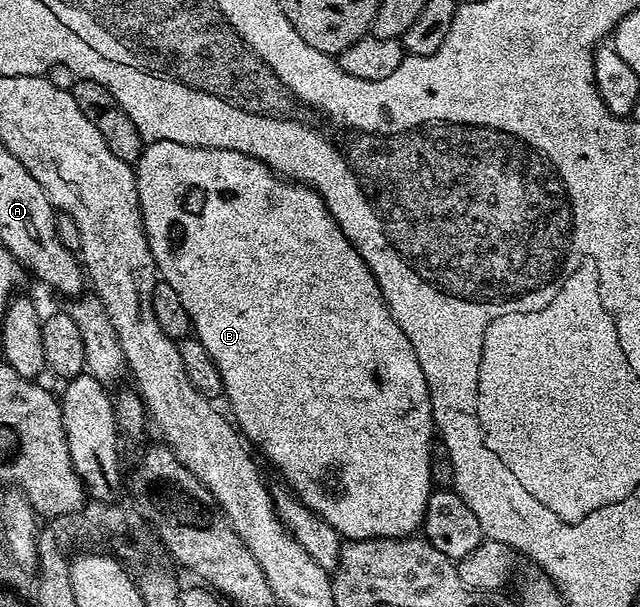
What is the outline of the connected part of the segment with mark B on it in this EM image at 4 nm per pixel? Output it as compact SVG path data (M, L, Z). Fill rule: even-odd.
M154 141L145 144L144 154L135 162L134 168L144 230L152 248L152 258L156 260L157 274L170 283L174 291L178 291L178 299L192 320L194 336L214 359L218 375L222 375L223 396L228 397L231 416L239 432L253 446L256 444L260 448L259 456L264 456L284 476L288 484L285 486L299 497L300 502L330 523L341 538L361 541L375 537L413 536L423 526L426 503L434 491L430 475L434 422L426 375L422 375L418 355L414 355L414 347L410 339L406 339L406 331L398 327L370 267L366 267L362 255L358 255L350 239L346 239L319 193L309 185L289 181L273 173L271 167L257 157L229 149L203 149Z

